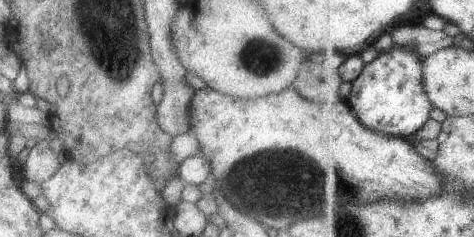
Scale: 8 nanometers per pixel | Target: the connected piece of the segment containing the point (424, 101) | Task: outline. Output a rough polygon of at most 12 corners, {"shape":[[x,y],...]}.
{"shape":[[381,52],[344,97],[371,130],[414,140],[435,108],[423,58]]}

